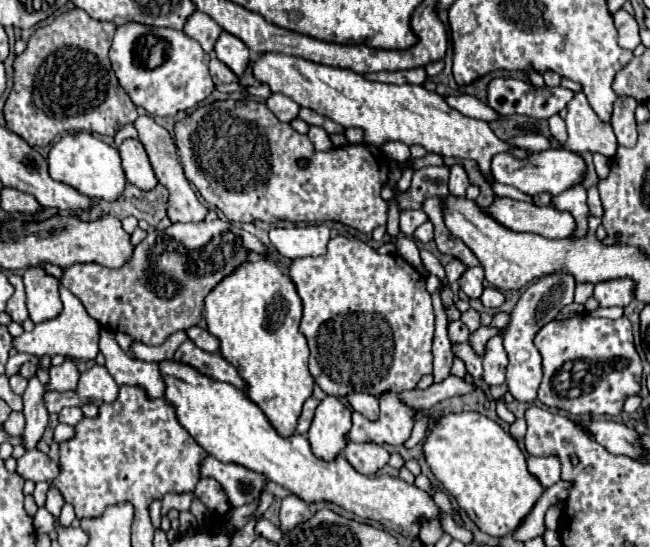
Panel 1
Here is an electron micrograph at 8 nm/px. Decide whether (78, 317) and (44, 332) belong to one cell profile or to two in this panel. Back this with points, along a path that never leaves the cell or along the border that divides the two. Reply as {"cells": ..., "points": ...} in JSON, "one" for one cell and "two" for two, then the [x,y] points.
{"cells":"one","points":[[61,327]]}

